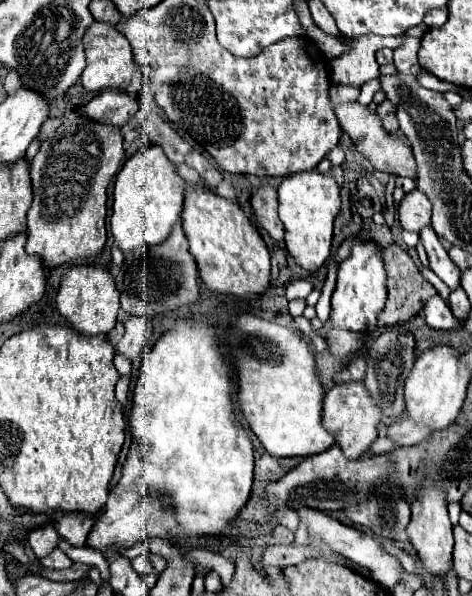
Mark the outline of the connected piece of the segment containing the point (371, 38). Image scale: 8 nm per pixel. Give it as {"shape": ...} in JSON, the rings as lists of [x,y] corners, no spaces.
{"shape":[[[367,33],[361,37],[339,35],[339,41],[343,41],[347,49],[341,57],[329,61],[331,79],[341,85],[357,87],[379,75],[379,65],[375,61],[375,53],[379,49],[395,49],[401,45],[401,37],[381,37],[375,33]]]}

